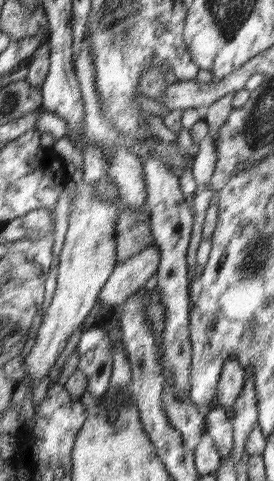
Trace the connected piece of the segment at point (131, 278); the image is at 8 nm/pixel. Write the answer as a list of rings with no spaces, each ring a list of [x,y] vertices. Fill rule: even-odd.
[[[148,245],[140,251],[140,254],[129,258],[122,264],[115,265],[100,291],[97,302],[116,306],[115,308],[119,310],[120,305],[129,296],[152,281],[160,259],[161,250],[158,246]]]

